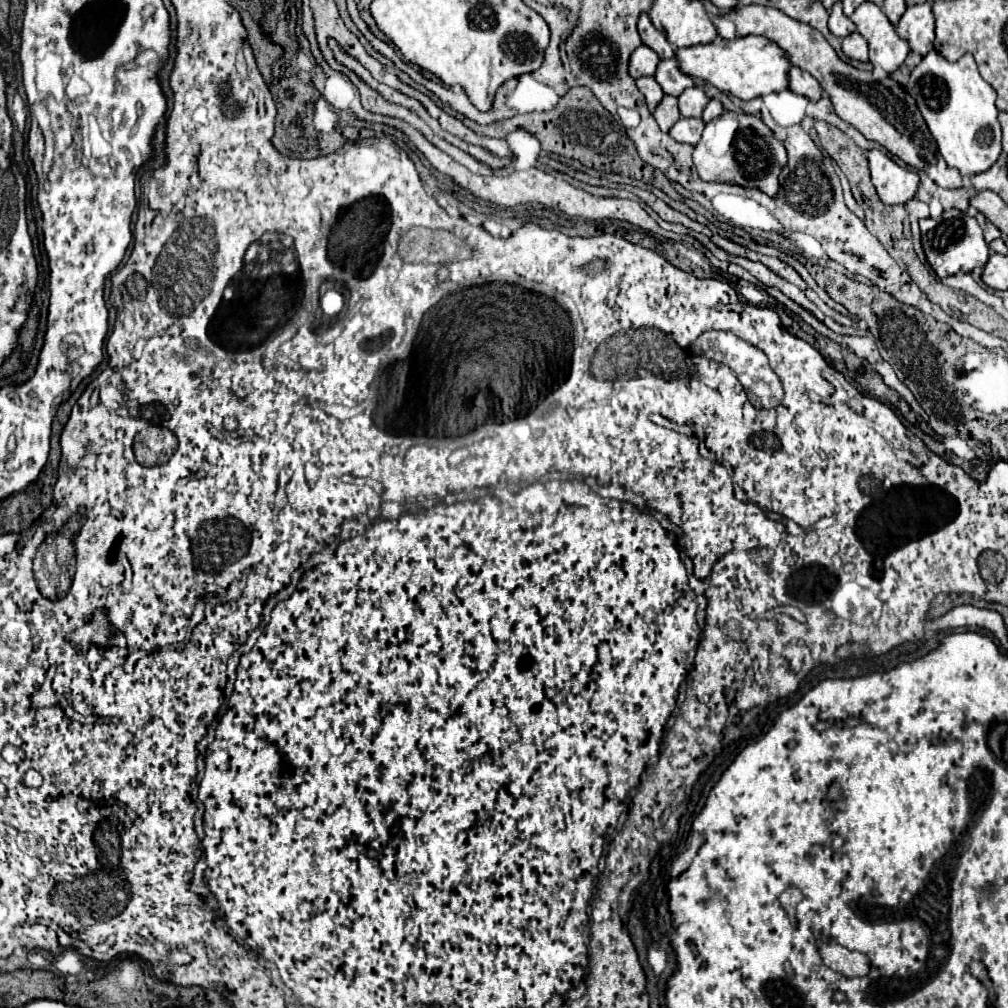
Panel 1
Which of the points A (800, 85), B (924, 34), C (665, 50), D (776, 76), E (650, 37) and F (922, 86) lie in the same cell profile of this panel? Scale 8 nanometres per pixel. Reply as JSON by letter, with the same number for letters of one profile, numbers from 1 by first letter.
{"A":1,"B":2,"C":3,"D":4,"E":3,"F":5}

